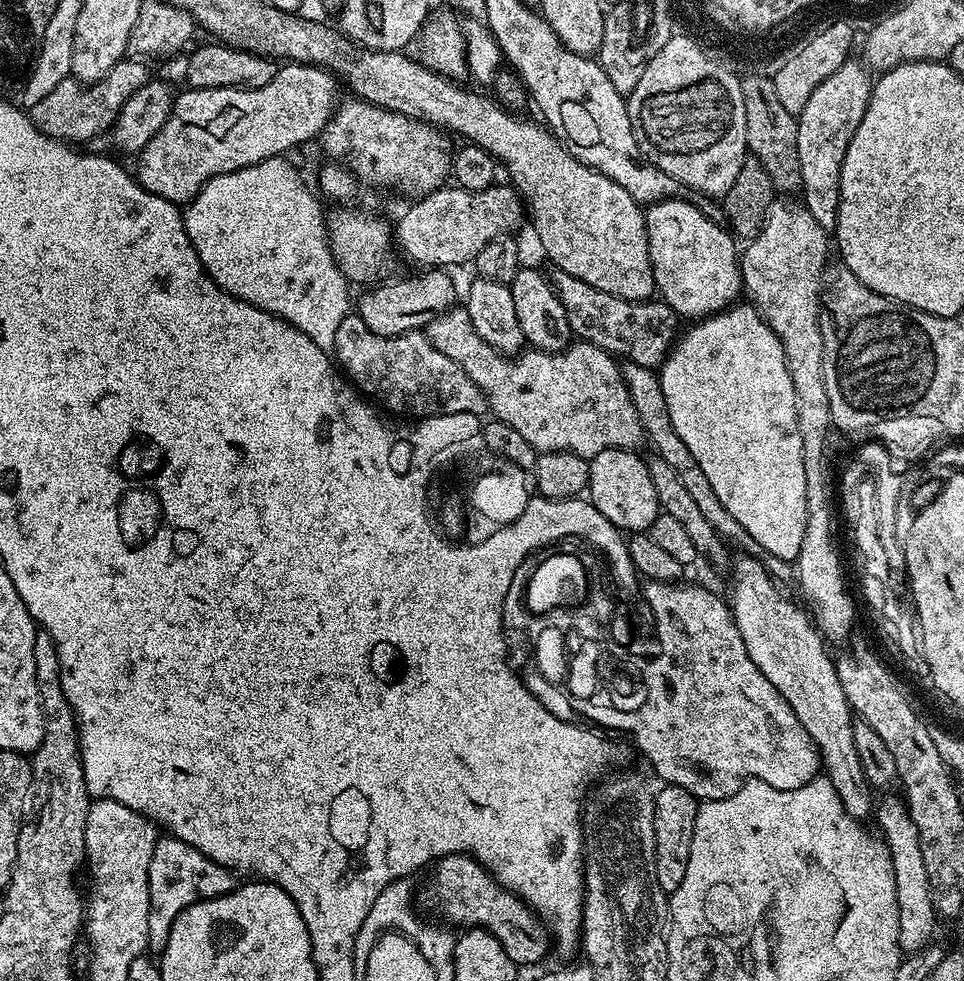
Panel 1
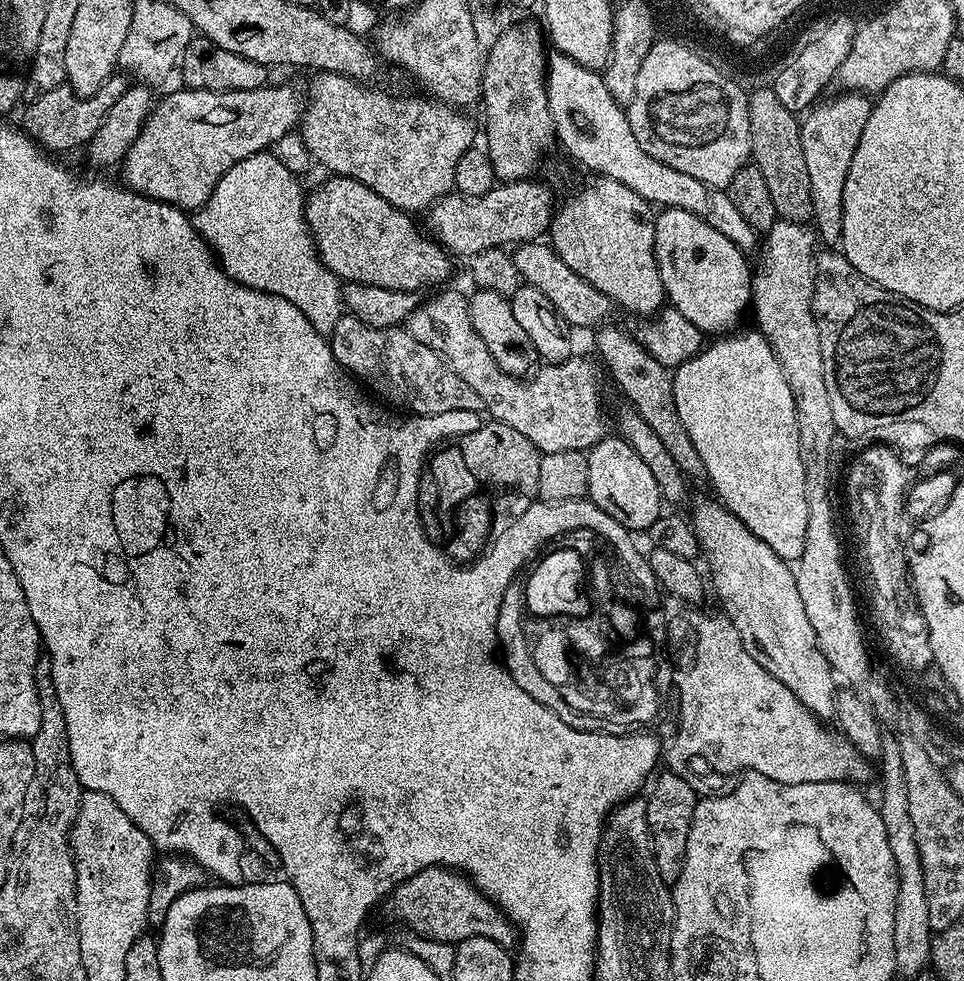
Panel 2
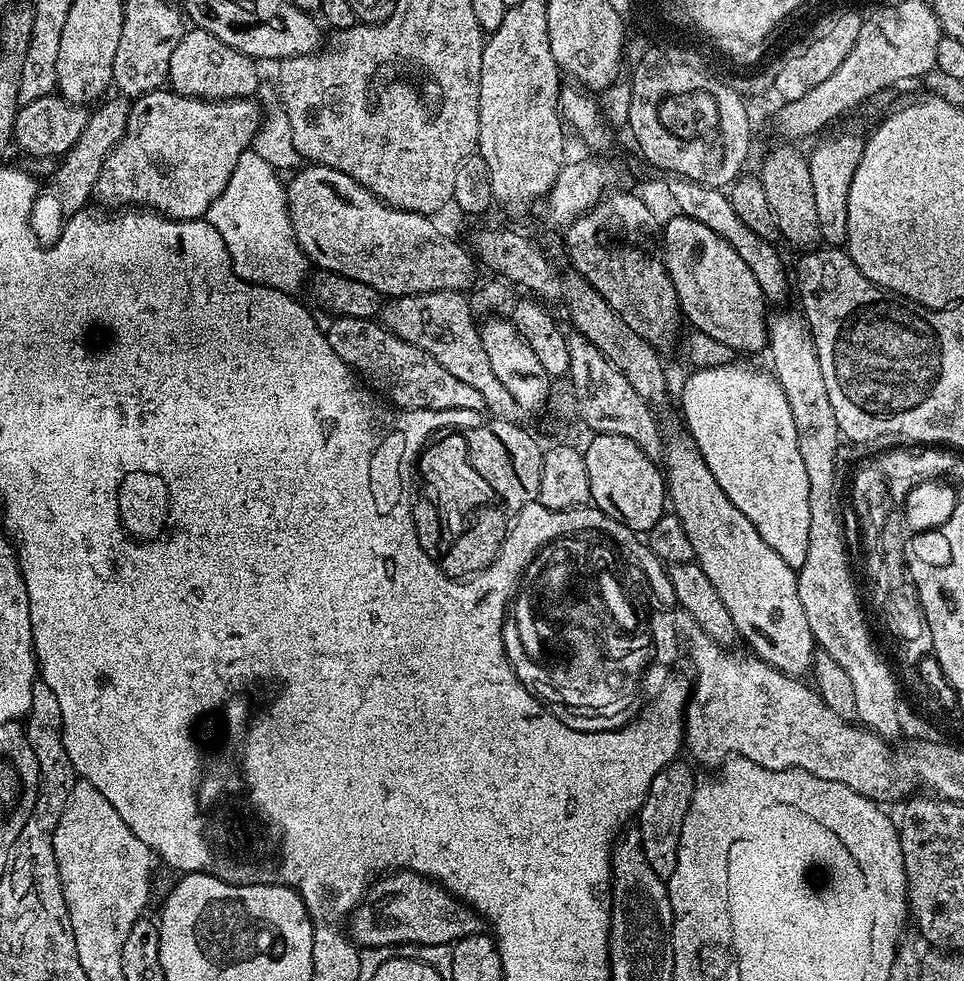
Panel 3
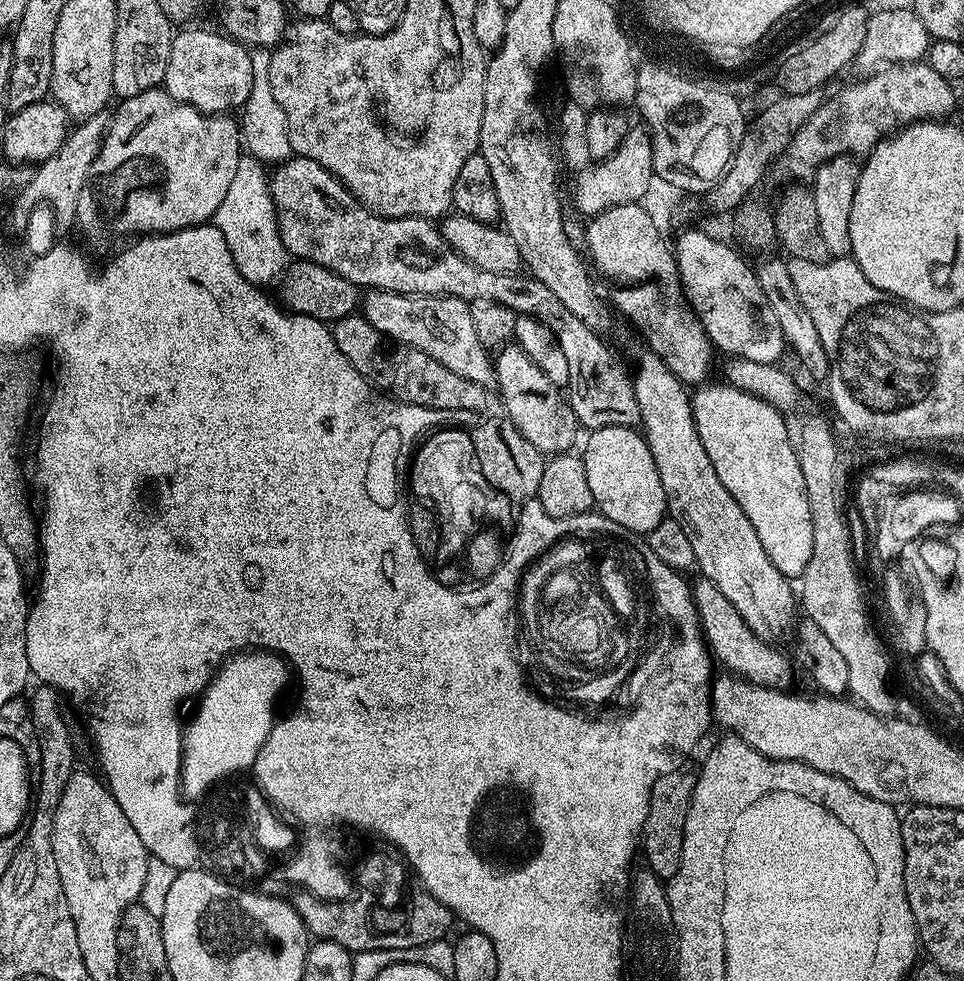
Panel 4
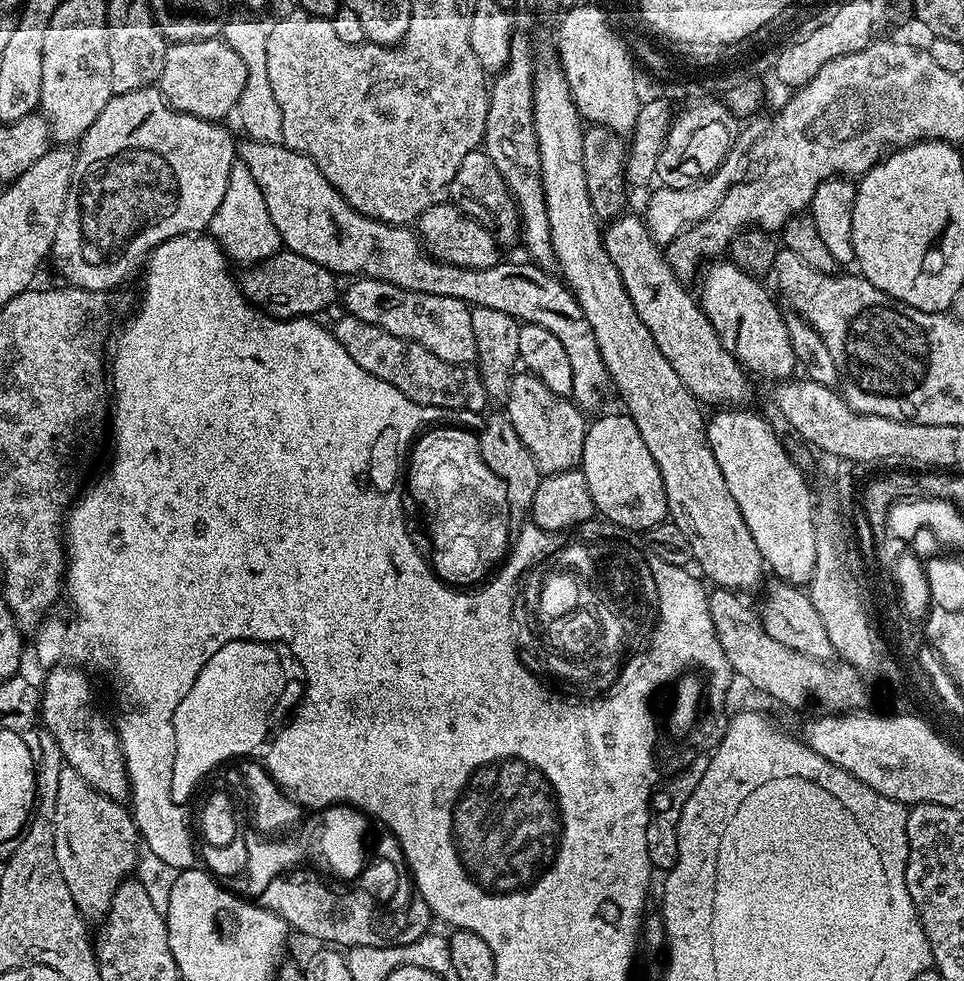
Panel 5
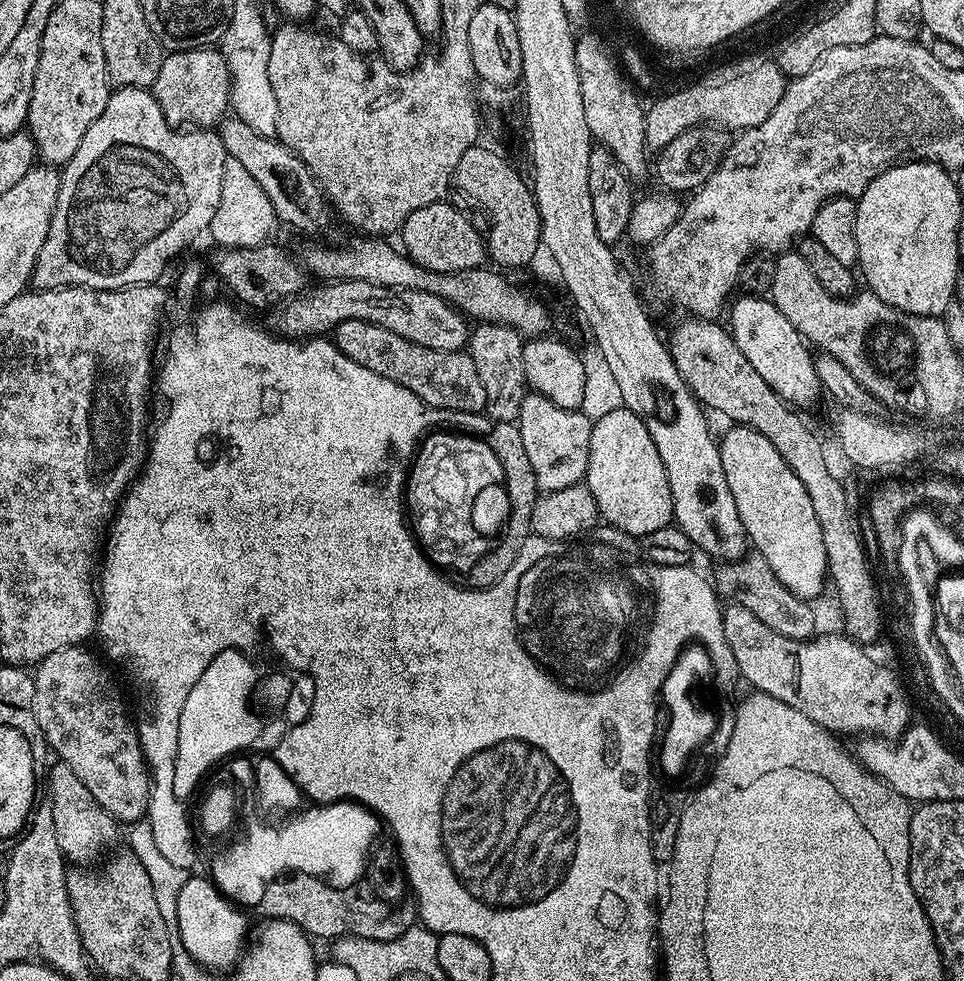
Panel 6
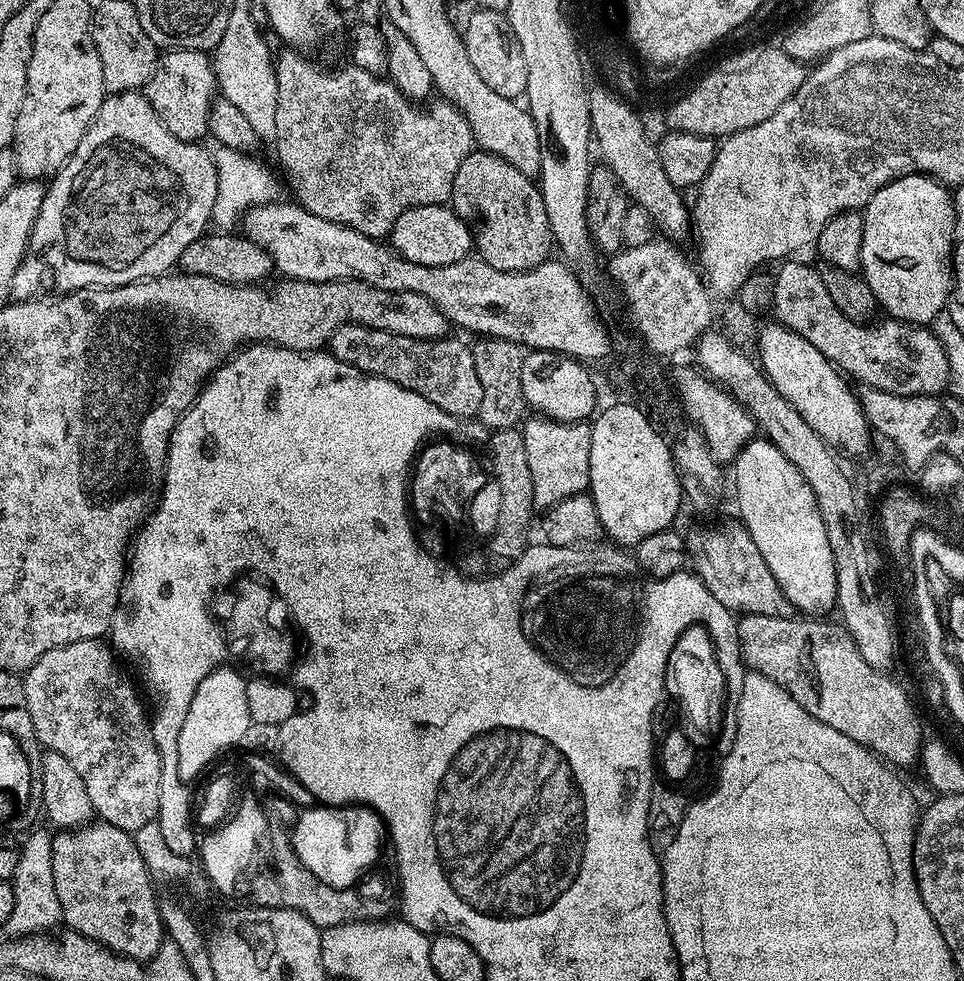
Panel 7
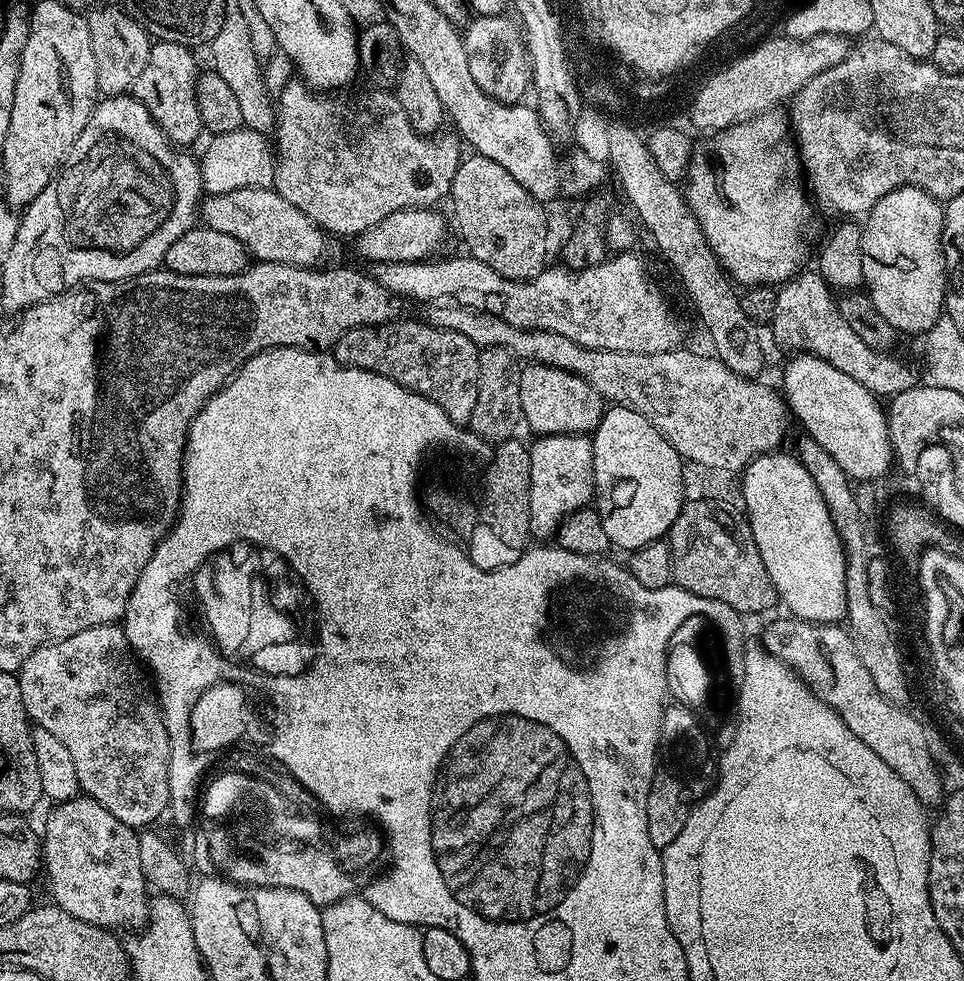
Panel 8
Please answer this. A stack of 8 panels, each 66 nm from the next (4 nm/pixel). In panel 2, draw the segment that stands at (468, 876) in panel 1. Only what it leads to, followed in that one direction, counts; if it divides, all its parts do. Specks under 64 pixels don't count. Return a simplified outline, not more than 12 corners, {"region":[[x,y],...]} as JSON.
{"region":[[414,874],[416,935],[517,947],[516,925],[464,875]]}

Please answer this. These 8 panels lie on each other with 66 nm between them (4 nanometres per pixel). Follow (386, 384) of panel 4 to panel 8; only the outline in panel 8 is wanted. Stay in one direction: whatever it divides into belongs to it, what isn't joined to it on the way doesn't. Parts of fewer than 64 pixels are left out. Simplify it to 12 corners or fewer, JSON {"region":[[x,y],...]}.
{"region":[[404,319],[346,330],[334,345],[361,368],[467,425],[480,348]]}

